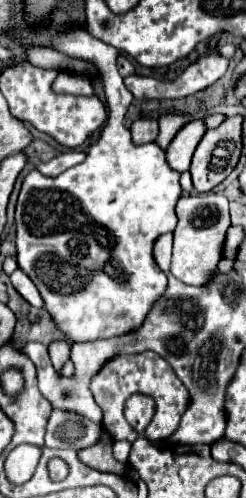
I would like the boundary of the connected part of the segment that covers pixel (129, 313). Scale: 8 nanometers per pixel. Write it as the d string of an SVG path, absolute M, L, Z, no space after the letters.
M72 29L72 31L66 31L62 35L58 35L54 39L54 49L56 51L62 51L70 57L76 57L76 59L82 59L82 61L88 61L92 65L98 67L98 71L102 73L102 79L104 79L104 91L106 91L106 103L108 103L108 121L106 121L106 127L102 129L98 141L90 147L88 151L88 157L84 163L76 165L76 167L70 167L68 171L64 171L62 175L50 179L50 177L44 177L40 171L30 171L22 183L22 191L20 191L20 197L18 197L18 205L16 205L16 215L18 215L18 221L24 221L24 271L36 271L36 287L44 299L44 309L50 313L52 321L56 323L56 327L70 339L70 341L96 341L96 339L108 339L108 337L120 337L122 333L130 333L132 329L140 329L140 325L144 323L144 317L148 315L148 311L152 309L152 305L164 295L166 291L166 275L162 273L162 269L156 265L154 257L152 257L152 245L154 241L160 237L160 233L168 233L168 231L174 231L176 227L176 213L174 213L174 207L176 207L176 201L180 199L180 173L174 171L168 161L166 161L166 153L156 145L156 143L144 143L144 145L134 145L132 141L132 135L130 135L130 129L124 127L122 119L124 119L124 113L128 111L128 105L130 101L134 99L132 93L124 87L122 83L122 77L118 73L118 67L116 67L116 57L118 57L118 51L112 49L112 45L106 45L102 41L98 41L96 37L92 37L86 29Z

